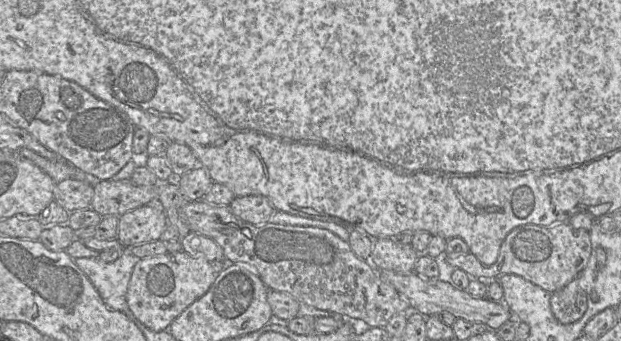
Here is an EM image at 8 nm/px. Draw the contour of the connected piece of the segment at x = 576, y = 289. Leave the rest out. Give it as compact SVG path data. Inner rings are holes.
M577 277L551 293L550 306L555 318L564 325L572 324L584 315L587 310L587 295L579 286Z

